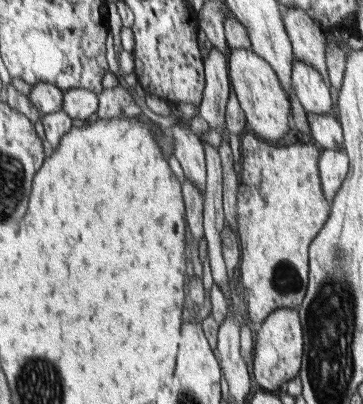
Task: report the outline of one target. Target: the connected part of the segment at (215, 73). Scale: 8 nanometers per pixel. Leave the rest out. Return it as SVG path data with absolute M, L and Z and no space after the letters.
M214 46L208 50L206 58L202 58L204 90L202 90L202 102L198 106L198 116L208 124L210 130L224 126L226 100L230 96L226 62L228 62L228 56L224 56Z

